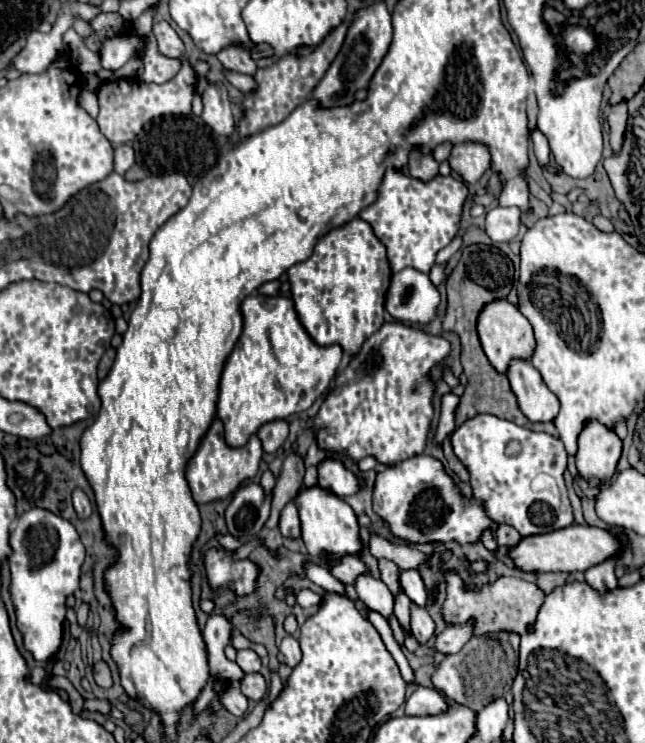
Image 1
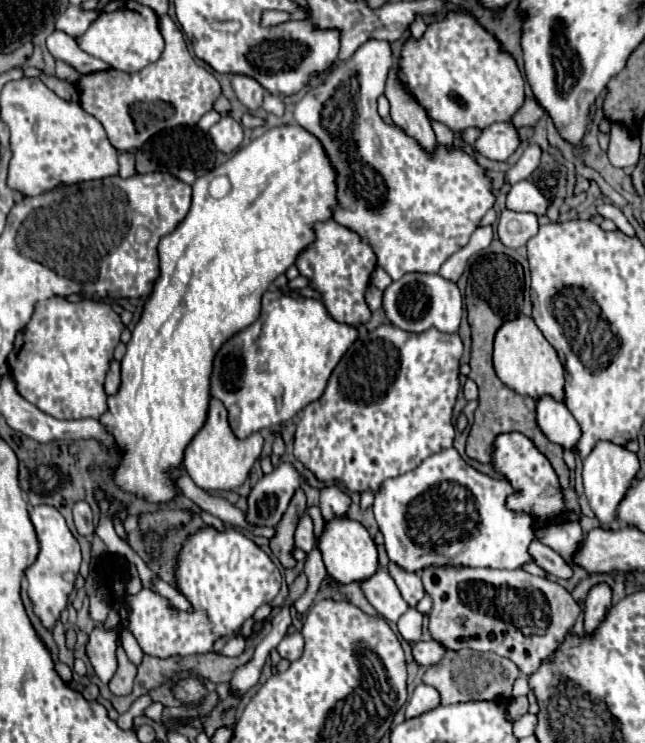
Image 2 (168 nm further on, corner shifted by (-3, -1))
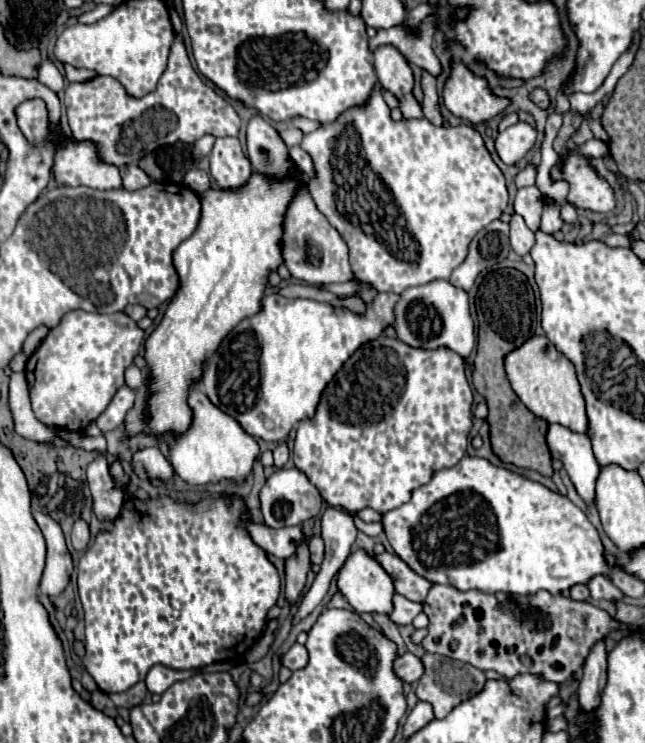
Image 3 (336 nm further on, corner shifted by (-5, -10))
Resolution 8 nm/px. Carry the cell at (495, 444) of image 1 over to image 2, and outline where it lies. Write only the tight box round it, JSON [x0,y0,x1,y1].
[492,433,582,565]

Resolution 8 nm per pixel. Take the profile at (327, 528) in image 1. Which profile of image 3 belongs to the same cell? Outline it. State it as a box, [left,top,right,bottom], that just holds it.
[338,552,394,614]

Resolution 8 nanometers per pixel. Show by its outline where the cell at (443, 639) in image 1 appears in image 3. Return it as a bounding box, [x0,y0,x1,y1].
[394,652,424,684]

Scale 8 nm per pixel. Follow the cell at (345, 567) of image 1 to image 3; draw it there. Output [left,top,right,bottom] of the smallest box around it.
[390,594,422,624]

